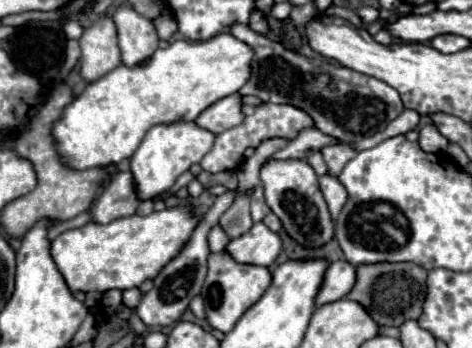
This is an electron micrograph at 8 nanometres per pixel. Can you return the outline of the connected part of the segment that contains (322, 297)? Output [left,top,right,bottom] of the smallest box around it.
[315,261,355,307]

